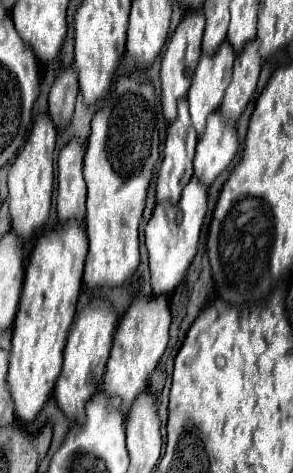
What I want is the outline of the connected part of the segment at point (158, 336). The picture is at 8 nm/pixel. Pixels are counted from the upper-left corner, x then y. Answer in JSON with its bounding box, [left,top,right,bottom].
[104,295,170,413]

